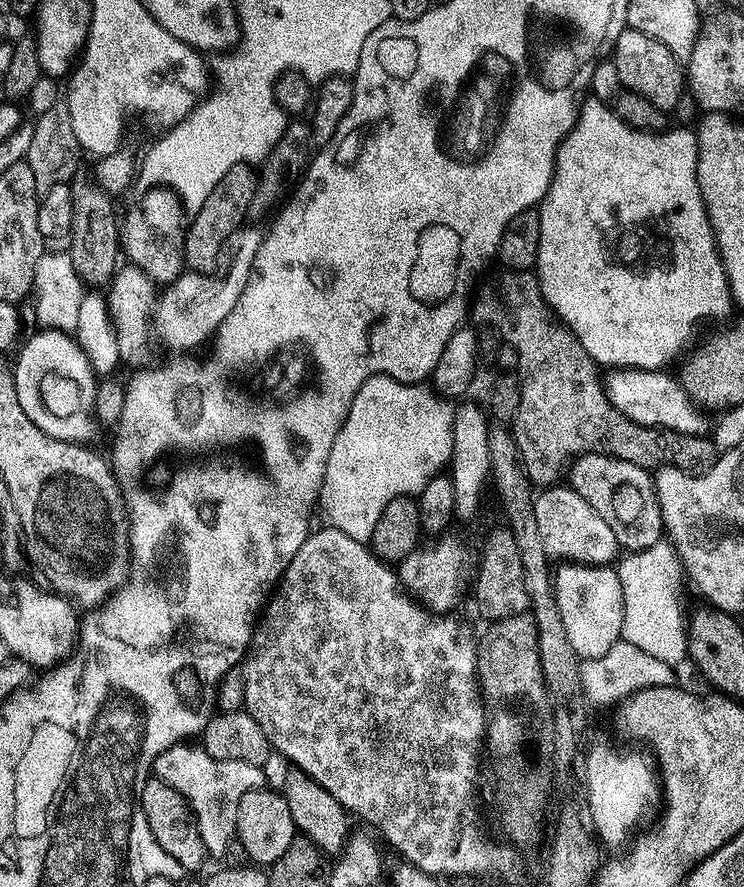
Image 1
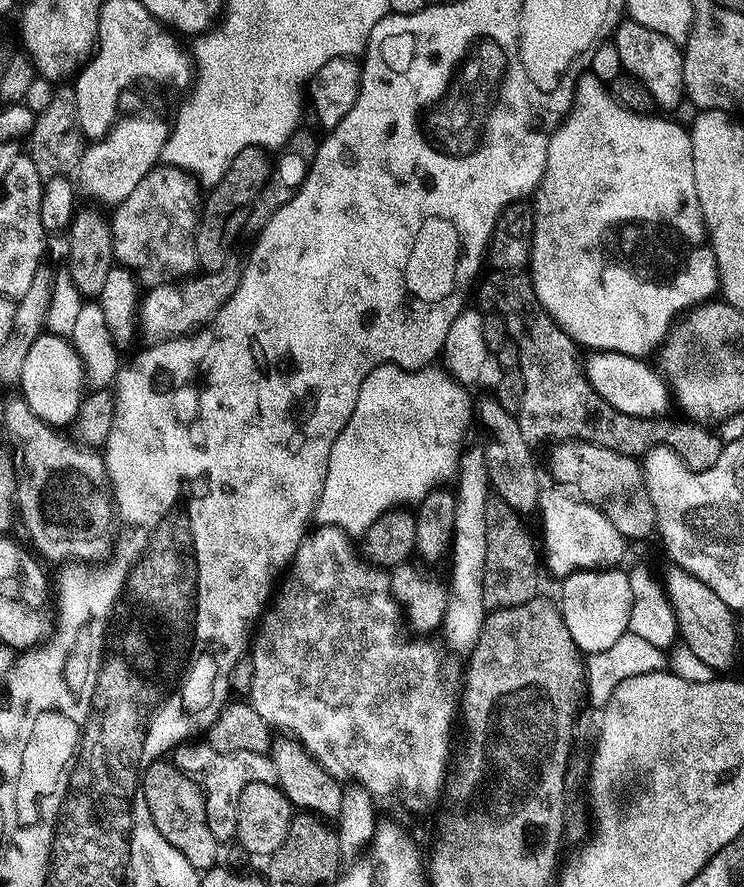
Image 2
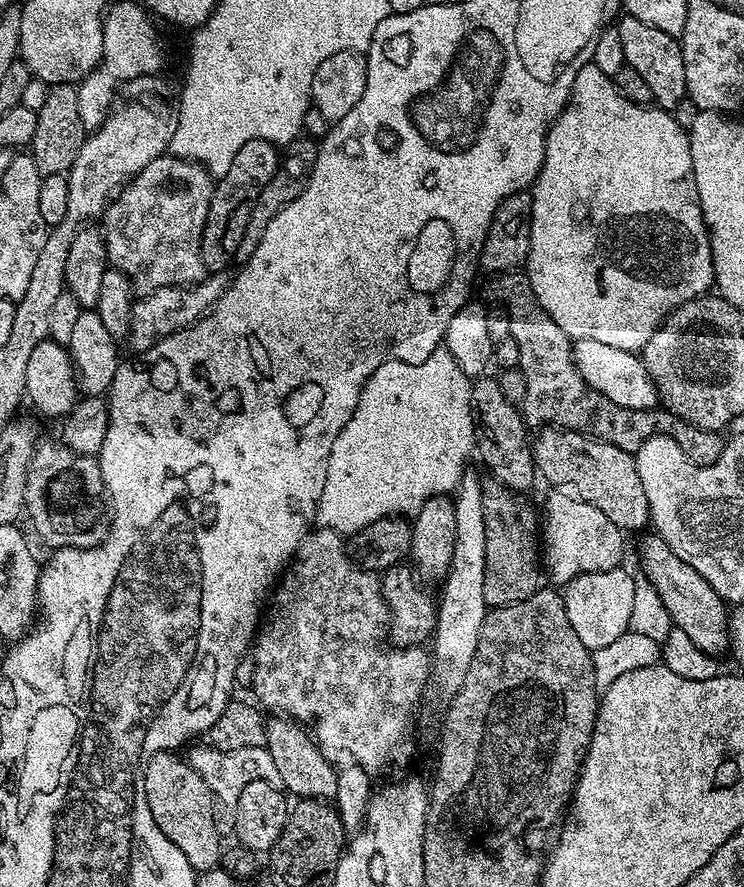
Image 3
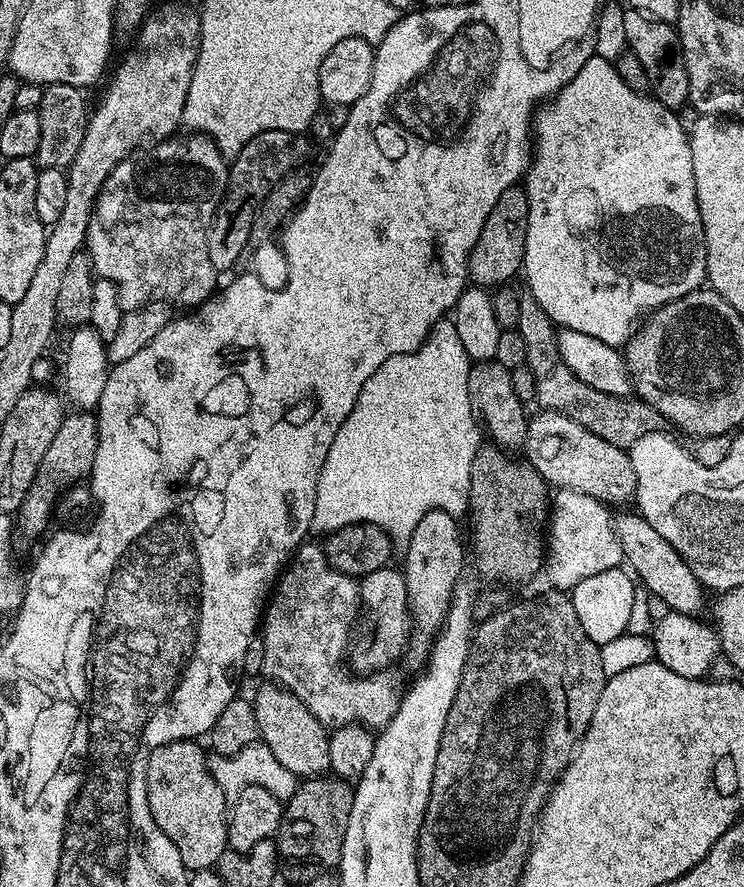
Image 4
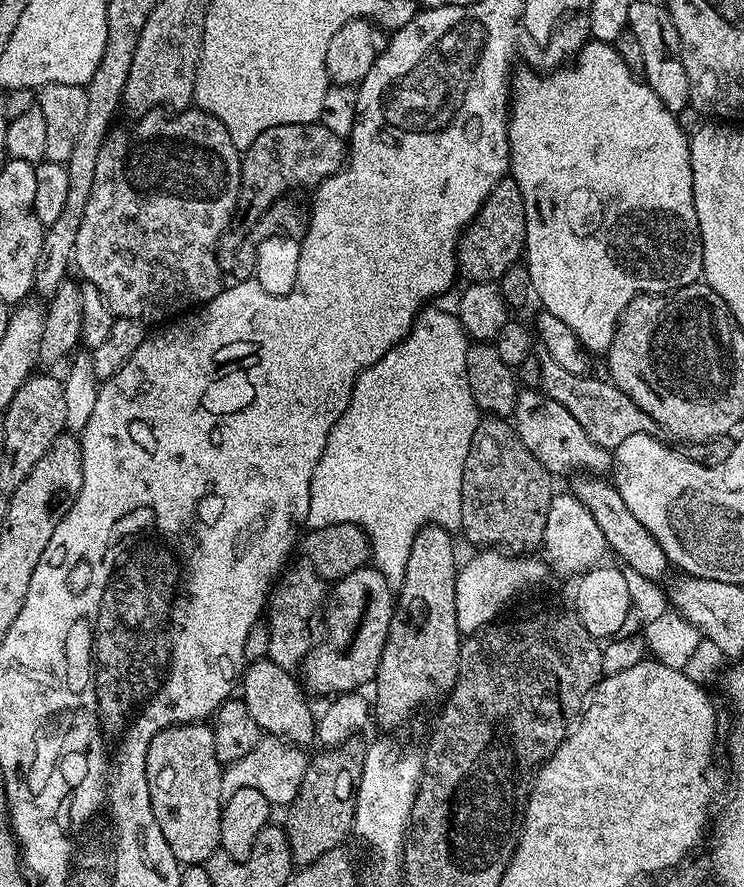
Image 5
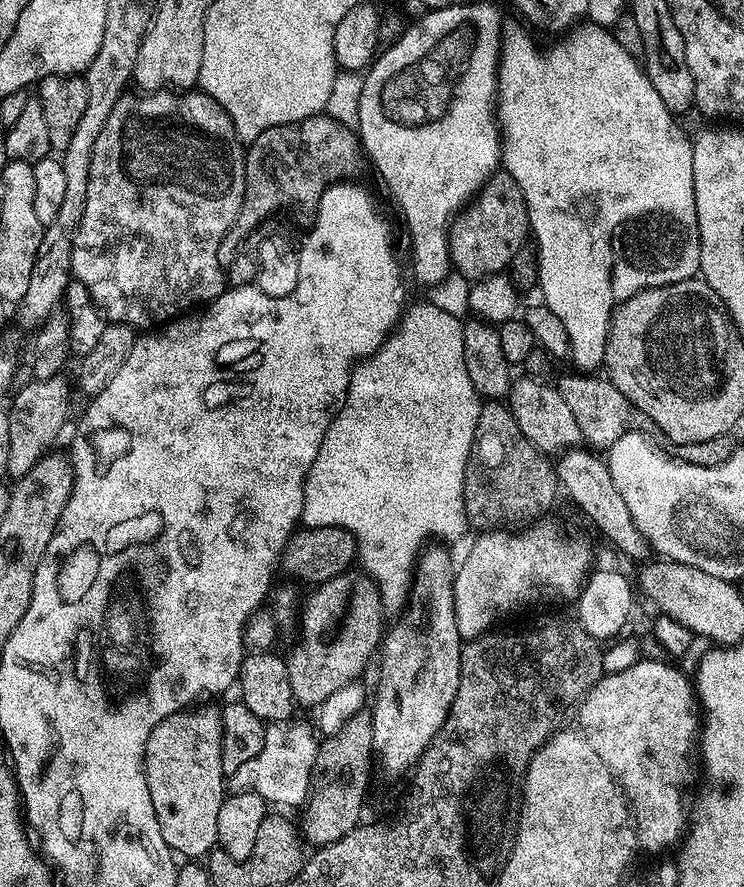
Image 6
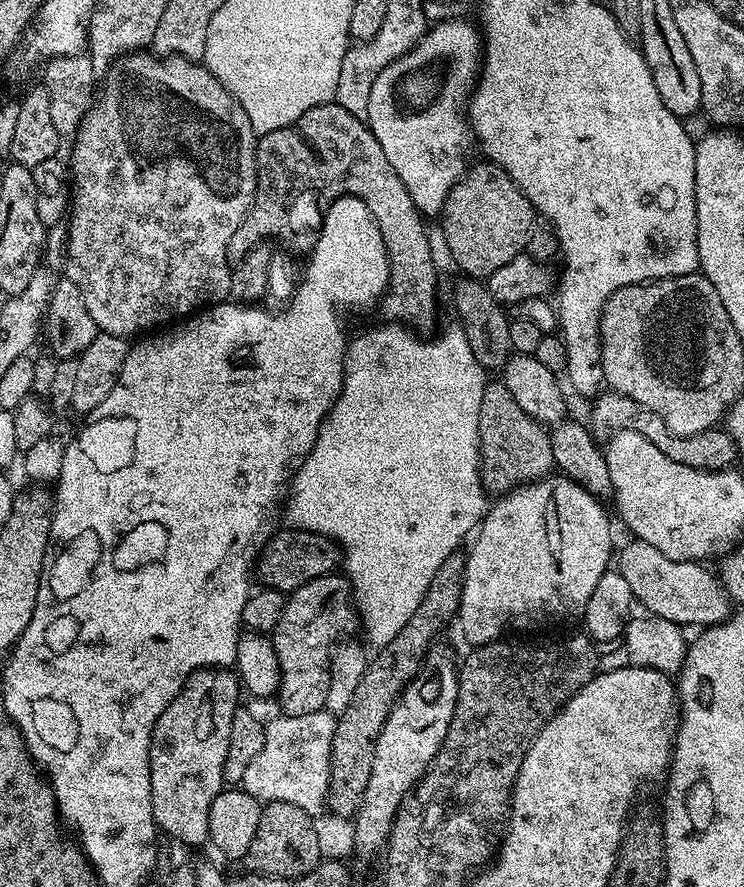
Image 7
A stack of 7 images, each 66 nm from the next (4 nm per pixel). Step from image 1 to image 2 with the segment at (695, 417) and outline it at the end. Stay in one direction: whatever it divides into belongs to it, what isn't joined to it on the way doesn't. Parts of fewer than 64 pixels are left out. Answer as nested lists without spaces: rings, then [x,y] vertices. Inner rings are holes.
[[[593,351],[585,361],[585,372],[595,392],[614,406],[620,413],[630,414],[631,417],[642,417],[644,419],[659,419],[665,417],[669,406],[672,406],[672,394],[663,375],[655,368],[650,368],[648,362],[641,357],[622,355],[617,352]]]

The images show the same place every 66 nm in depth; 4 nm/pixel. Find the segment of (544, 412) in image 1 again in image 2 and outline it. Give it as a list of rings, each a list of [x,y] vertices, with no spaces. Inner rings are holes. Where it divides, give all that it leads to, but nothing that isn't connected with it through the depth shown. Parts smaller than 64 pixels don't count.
[[[492,270],[489,273],[488,277],[485,275],[479,281],[474,300],[476,296],[481,313],[496,313],[505,320],[507,335],[511,343],[518,346],[519,370],[525,390],[515,417],[527,444],[537,446],[583,441],[633,458],[643,458],[651,448],[659,446],[674,450],[674,454],[678,454],[680,461],[692,472],[705,472],[714,466],[714,462],[718,462],[724,444],[711,427],[699,422],[682,424],[671,418],[631,417],[610,406],[606,399],[595,392],[588,380],[585,361],[582,356],[580,358],[581,349],[576,341],[571,340],[564,329],[554,323],[552,315],[538,302],[531,275],[520,270]]]

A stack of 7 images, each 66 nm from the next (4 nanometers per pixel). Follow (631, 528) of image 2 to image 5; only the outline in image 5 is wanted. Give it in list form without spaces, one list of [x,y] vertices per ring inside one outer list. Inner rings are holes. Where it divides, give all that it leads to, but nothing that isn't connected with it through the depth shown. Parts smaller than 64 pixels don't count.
[[[524,388],[517,391],[514,427],[530,454],[553,474],[575,473],[577,470],[588,474],[604,474],[607,468],[613,467],[613,453],[594,443],[590,434],[586,434],[586,430],[578,426],[574,414],[570,414],[566,406],[550,398],[543,390]]]

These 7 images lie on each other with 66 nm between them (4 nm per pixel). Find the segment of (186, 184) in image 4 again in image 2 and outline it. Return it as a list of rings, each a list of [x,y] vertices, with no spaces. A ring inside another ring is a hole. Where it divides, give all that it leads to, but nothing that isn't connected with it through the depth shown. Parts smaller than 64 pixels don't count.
[[[163,167],[161,174],[144,178],[134,194],[115,205],[113,212],[116,213],[111,213],[114,254],[141,285],[174,284],[193,271],[189,253],[192,235],[196,232],[198,208],[190,202],[192,192],[186,185],[187,180],[187,175],[176,168]]]

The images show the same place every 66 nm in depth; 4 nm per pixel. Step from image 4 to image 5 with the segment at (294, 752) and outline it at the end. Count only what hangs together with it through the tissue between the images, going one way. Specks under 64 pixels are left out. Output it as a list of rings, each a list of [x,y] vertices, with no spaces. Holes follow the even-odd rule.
[[[269,658],[251,661],[242,674],[240,696],[263,733],[296,746],[305,746],[304,744],[315,741],[316,716],[310,710],[307,695],[297,677],[295,680],[292,675],[294,674],[289,669],[274,663]]]

